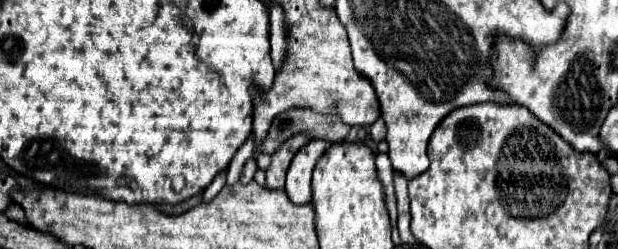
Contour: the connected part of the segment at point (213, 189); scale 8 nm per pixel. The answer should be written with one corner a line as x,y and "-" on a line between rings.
226,171
224,173
220,173
210,185
208,185
208,189
204,191
204,195
202,195
202,203
208,203
210,199
214,199
220,191
222,191
222,187
226,185

